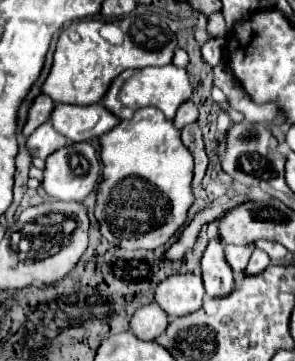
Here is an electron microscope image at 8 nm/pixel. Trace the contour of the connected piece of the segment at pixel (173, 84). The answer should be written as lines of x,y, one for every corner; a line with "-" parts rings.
168,64
168,66
162,66
162,68
152,66
152,68
122,72
110,84
106,96
102,98
102,104
106,108
110,108
110,112
114,112
122,120
130,120
136,110
146,108
146,106
154,106
154,108
162,110
168,120
174,120
178,106
188,102
190,96
192,96
192,84
190,84
188,72
182,70
182,68
176,68
174,64

